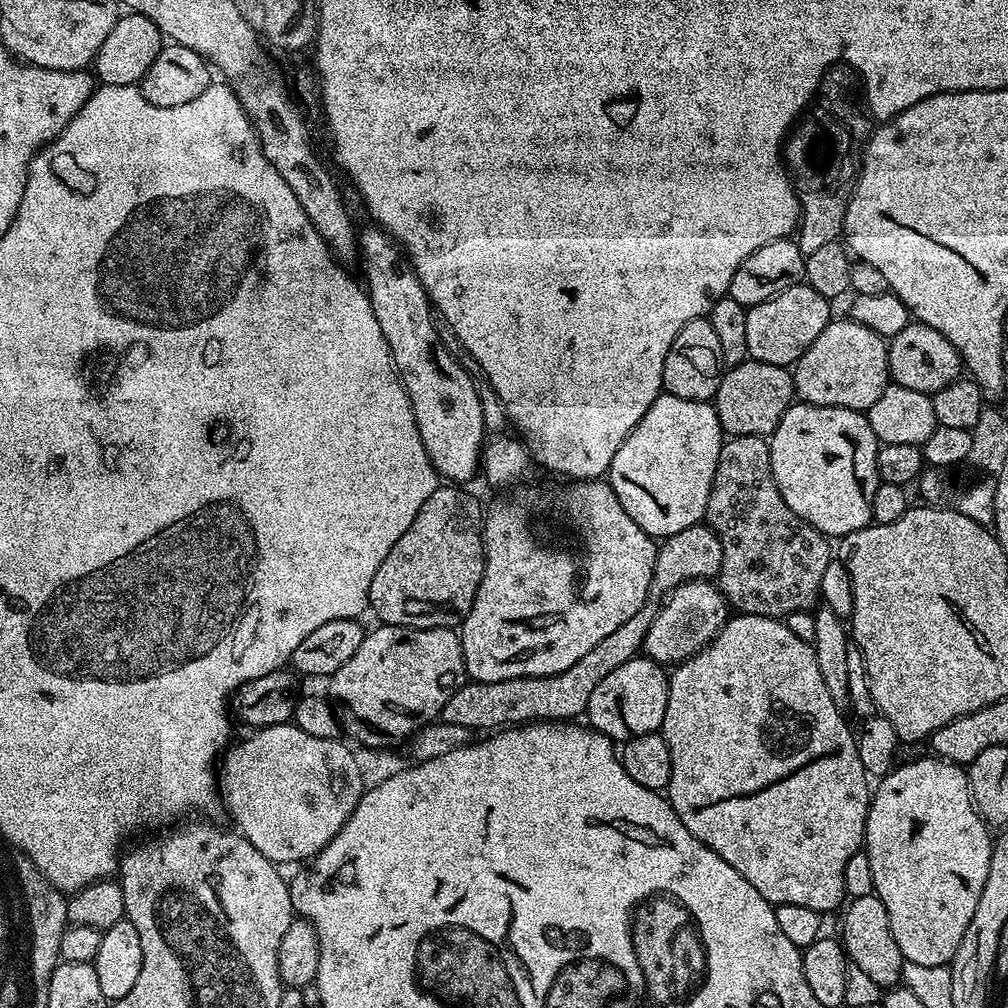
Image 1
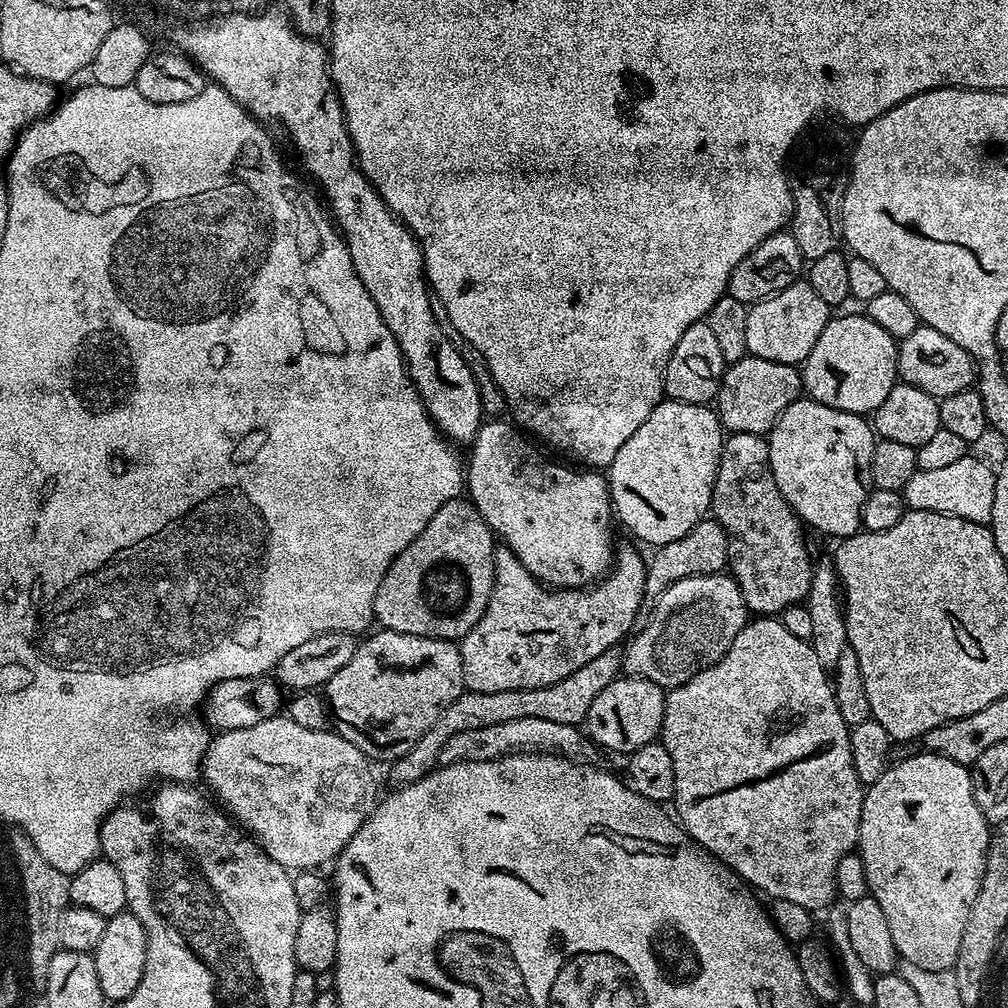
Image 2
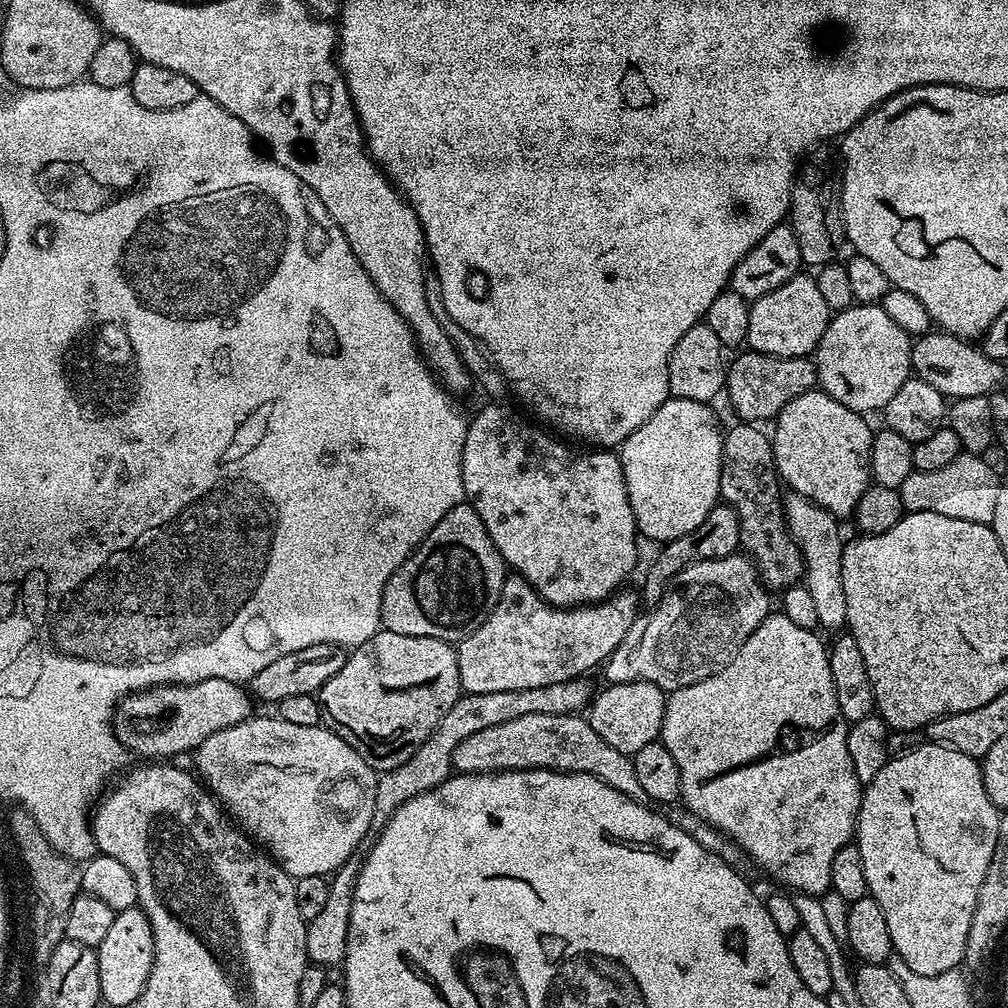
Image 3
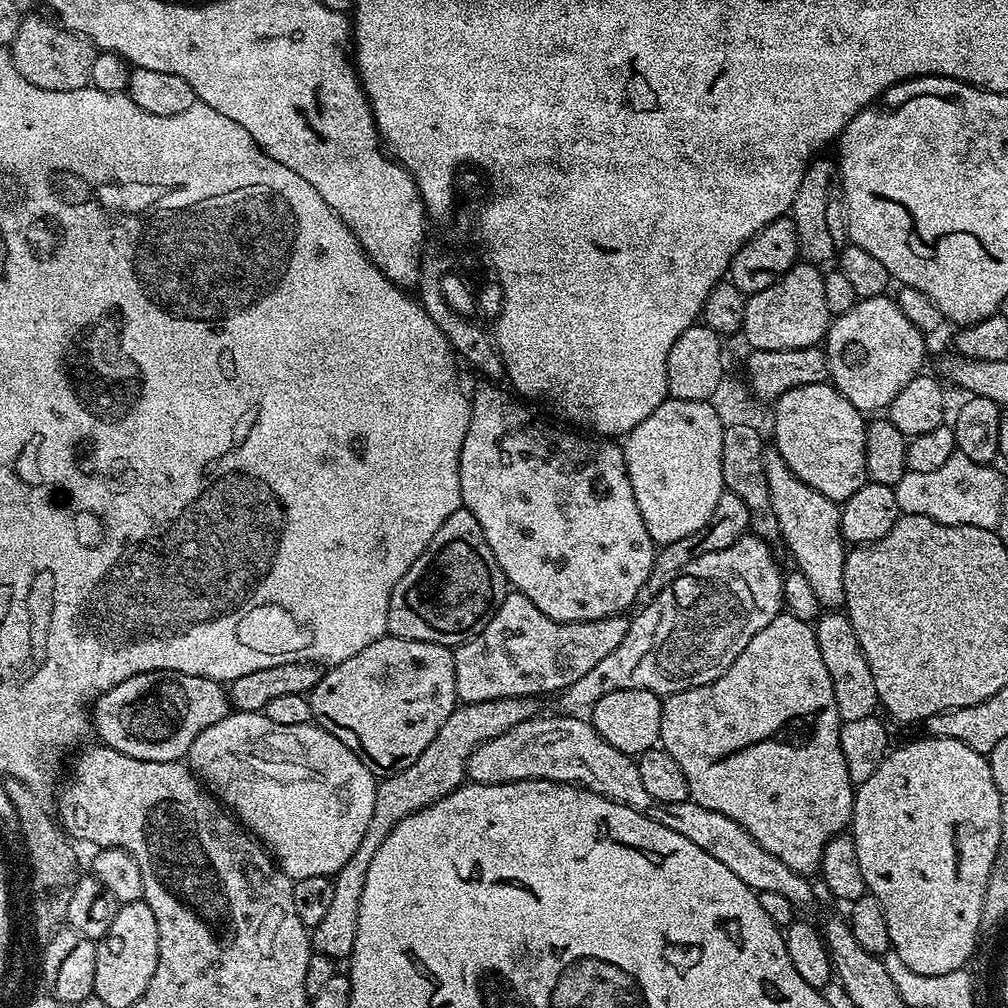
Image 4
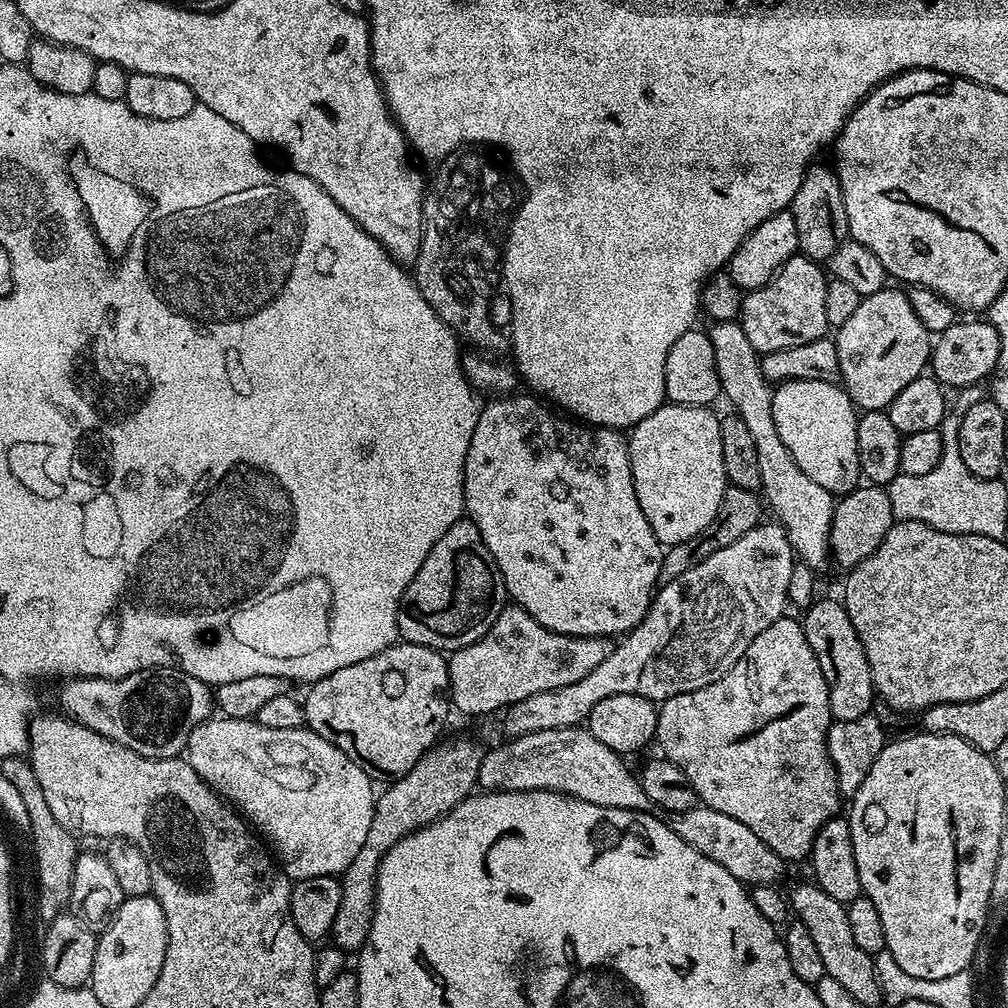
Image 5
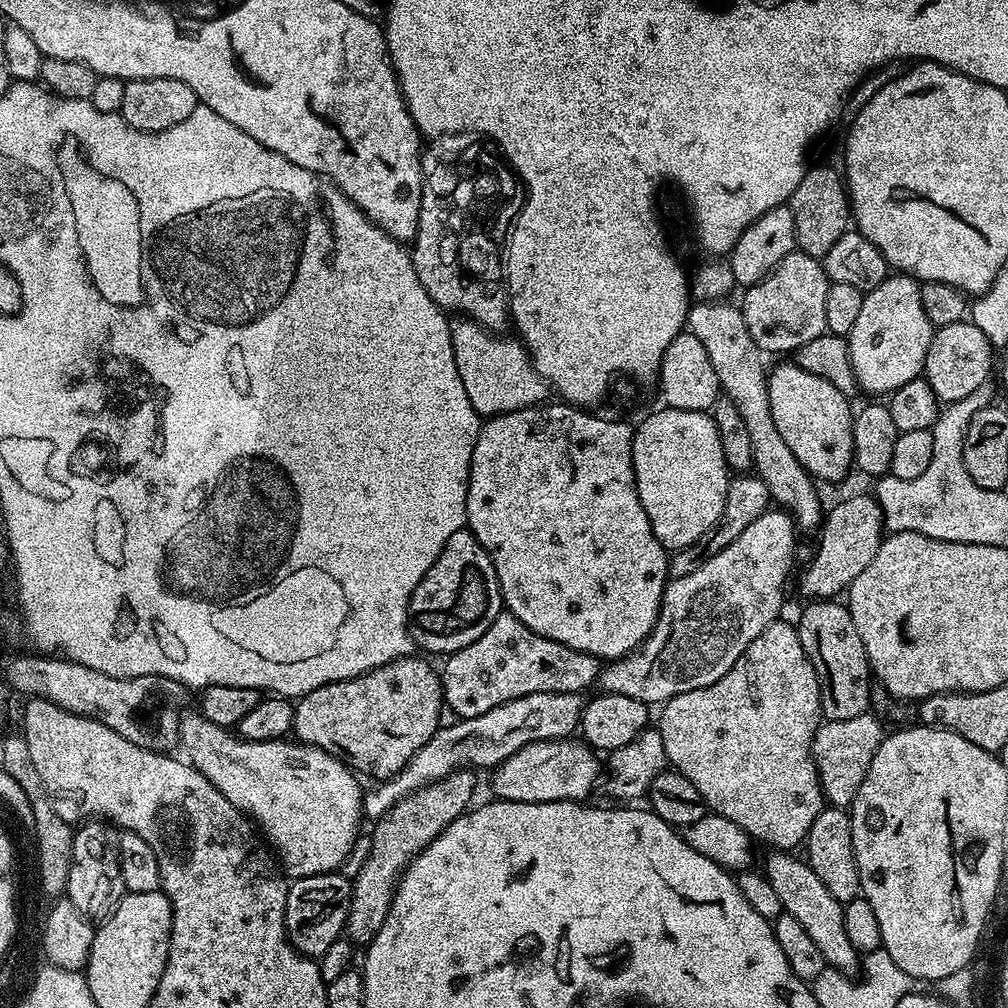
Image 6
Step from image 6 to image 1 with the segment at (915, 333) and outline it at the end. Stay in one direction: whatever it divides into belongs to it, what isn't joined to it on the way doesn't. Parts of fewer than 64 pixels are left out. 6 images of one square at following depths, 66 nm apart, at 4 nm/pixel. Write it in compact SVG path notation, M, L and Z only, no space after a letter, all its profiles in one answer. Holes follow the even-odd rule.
M836 318L814 338L810 350L796 361L791 374L796 396L803 403L866 410L882 398L882 390L889 386L888 345L885 337L851 318Z

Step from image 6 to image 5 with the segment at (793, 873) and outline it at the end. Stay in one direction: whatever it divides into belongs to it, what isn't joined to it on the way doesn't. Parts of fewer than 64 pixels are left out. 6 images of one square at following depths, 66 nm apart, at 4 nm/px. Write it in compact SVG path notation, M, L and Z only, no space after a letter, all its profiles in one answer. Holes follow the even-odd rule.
M815 882L807 883L798 885L790 892L790 908L795 919L804 924L806 930L810 930L810 938L814 946L818 946L825 973L836 979L862 1006L881 1003L882 993L880 979L876 976L875 959L854 943L847 907L834 902L834 898L830 898L830 894L826 894L826 890L819 888Z

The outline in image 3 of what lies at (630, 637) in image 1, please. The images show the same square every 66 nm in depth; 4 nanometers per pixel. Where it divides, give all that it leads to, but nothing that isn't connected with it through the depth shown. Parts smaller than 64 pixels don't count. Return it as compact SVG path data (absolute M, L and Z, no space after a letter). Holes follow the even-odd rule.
M588 678L554 682L554 686L542 686L534 690L502 690L498 694L462 694L450 710L438 722L436 729L418 746L418 750L402 766L391 768L378 779L374 793L374 812L372 828L379 830L391 818L394 810L420 792L438 786L443 780L453 775L452 755L463 739L470 738L486 726L498 726L510 718L522 718L522 714L562 714L571 716L580 714L591 705L594 699L594 687Z

